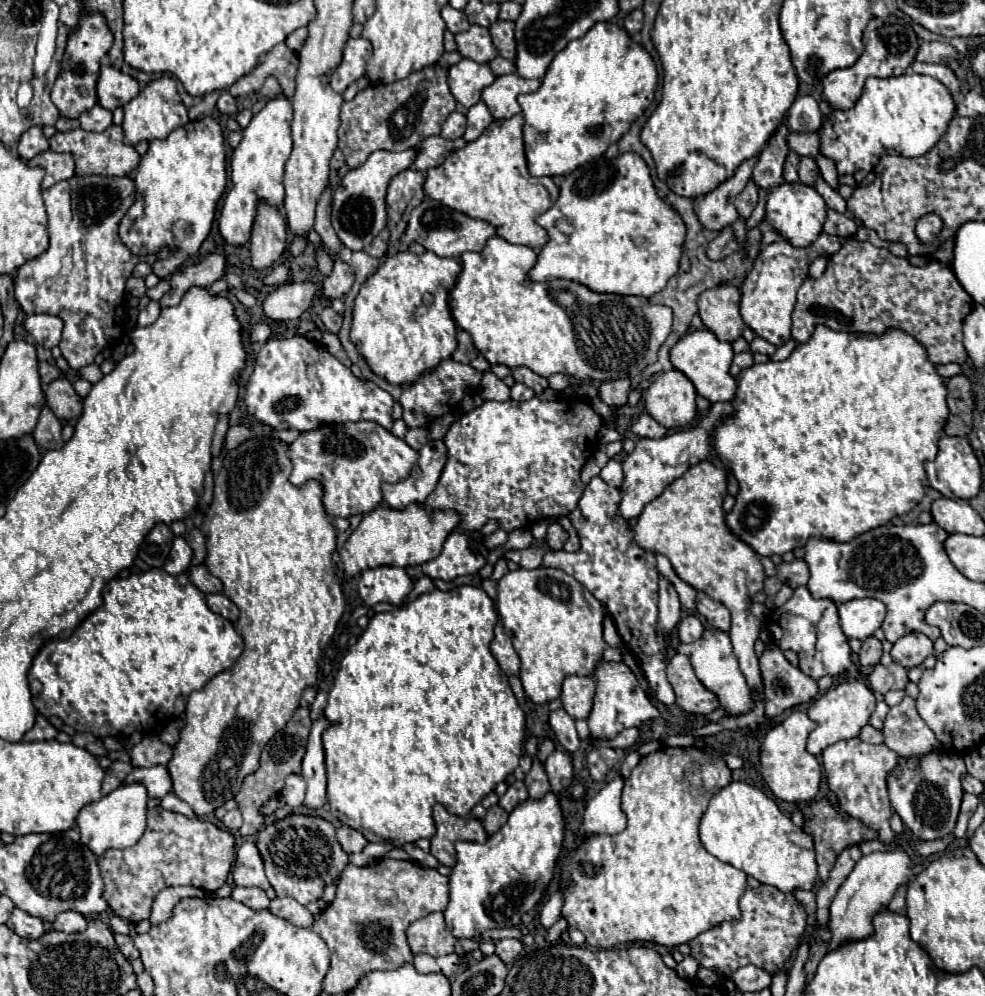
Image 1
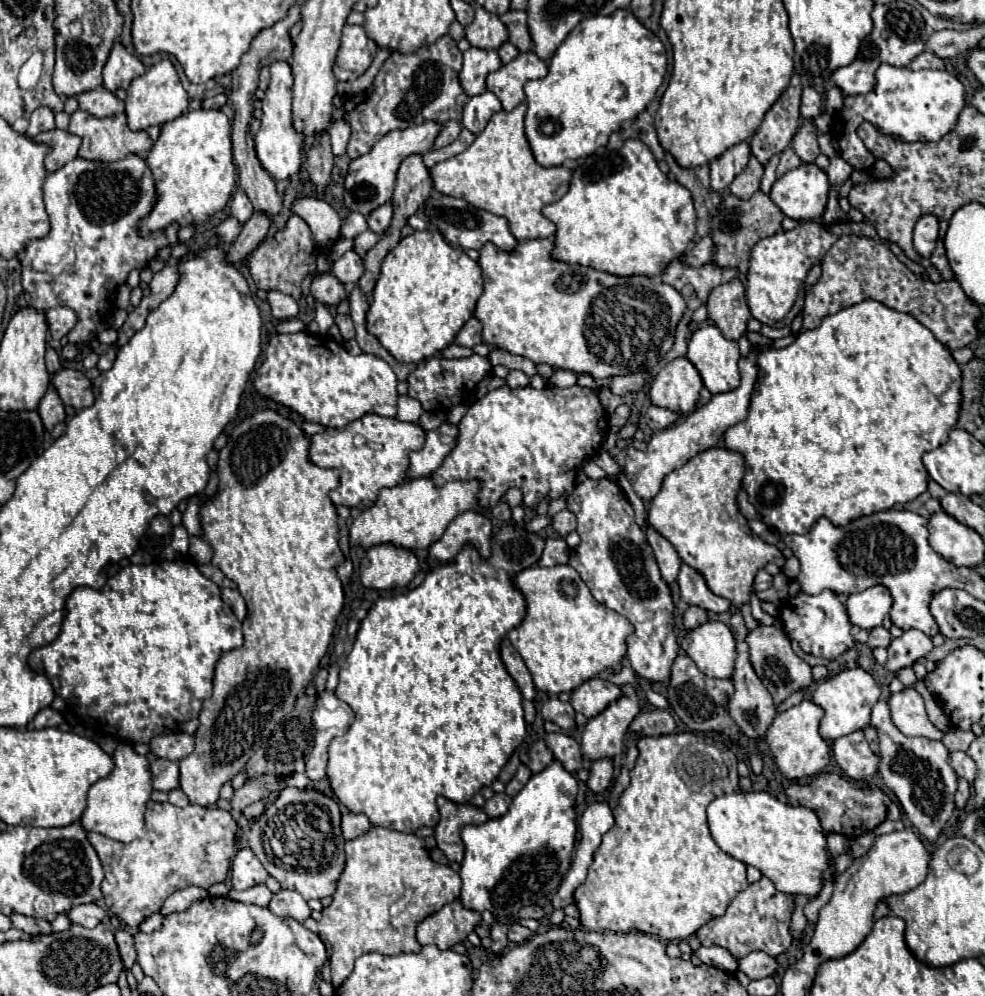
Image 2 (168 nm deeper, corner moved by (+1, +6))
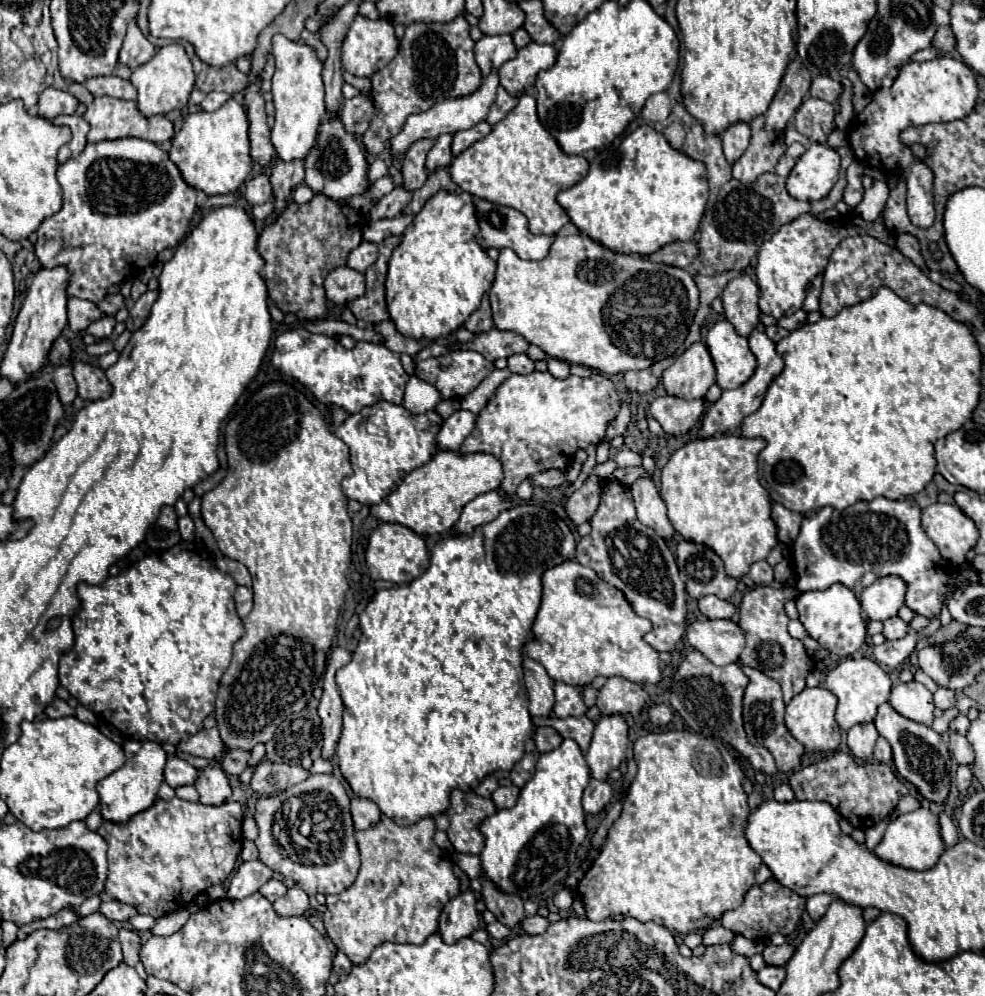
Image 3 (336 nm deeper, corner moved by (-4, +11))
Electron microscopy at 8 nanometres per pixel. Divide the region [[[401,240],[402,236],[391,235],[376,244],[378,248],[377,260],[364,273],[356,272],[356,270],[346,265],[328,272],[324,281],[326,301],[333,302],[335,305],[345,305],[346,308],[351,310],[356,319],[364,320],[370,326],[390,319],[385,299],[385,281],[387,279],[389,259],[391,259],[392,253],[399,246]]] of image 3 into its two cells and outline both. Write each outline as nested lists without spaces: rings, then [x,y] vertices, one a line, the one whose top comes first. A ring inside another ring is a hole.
[[[391,235],[376,244],[378,248],[377,260],[364,272],[366,292],[363,296],[345,305],[356,319],[364,320],[370,326],[390,319],[385,299],[385,281],[389,259],[391,259],[392,253],[399,246],[401,240],[402,236]]]
[[[340,266],[328,272],[324,281],[326,301],[346,305],[366,292],[365,275],[349,267]]]

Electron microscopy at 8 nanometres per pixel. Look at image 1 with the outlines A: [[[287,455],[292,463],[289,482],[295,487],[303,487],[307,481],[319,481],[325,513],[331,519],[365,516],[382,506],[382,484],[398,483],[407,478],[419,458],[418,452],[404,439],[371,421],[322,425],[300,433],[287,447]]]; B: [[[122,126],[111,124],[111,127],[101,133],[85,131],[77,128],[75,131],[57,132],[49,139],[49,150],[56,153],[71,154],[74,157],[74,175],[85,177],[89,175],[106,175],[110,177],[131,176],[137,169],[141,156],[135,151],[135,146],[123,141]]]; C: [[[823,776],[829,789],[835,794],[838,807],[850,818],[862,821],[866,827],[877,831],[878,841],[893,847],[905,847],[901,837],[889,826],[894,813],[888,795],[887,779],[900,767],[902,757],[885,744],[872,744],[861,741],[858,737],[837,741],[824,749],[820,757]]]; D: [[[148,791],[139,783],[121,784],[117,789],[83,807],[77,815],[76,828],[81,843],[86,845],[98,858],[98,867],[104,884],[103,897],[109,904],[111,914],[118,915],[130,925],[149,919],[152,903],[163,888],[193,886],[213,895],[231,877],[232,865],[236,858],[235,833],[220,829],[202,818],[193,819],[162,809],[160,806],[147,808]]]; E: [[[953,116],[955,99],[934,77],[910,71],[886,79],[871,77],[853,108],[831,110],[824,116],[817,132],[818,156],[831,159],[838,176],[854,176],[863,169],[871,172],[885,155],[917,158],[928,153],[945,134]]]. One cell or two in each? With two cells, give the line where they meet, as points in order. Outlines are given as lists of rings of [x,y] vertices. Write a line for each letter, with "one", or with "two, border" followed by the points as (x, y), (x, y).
A: one
B: one
C: one
D: two, border (148, 809), (145, 817), (145, 828), (133, 844), (127, 848), (109, 848), (98, 858)
E: one

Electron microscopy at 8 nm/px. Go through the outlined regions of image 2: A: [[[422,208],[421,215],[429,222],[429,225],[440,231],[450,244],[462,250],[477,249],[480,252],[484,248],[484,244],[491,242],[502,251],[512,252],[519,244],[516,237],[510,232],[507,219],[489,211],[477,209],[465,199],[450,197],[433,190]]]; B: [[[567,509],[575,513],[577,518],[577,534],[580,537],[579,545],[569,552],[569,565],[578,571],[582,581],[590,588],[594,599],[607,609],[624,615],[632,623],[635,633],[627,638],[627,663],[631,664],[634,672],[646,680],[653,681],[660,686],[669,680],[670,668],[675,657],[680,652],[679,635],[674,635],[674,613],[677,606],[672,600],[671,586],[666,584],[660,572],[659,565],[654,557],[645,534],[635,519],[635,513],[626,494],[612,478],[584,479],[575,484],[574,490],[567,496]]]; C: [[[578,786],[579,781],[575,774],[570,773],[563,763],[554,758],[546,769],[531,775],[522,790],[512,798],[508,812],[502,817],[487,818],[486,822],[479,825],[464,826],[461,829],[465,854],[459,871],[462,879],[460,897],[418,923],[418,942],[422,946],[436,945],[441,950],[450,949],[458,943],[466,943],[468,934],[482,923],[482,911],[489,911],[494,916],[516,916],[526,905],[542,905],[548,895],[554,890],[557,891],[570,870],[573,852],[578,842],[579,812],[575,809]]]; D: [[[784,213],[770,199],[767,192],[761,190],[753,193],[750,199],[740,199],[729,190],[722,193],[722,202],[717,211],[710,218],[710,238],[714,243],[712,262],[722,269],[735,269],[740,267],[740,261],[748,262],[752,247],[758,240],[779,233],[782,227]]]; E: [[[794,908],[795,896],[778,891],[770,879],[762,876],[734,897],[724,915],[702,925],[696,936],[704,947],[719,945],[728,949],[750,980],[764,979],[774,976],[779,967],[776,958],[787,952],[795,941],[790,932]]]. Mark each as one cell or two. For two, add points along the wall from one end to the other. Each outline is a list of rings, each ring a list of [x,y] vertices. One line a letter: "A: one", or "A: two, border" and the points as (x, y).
A: one
B: one
C: two, border (459, 897), (466, 907), (480, 912)
D: one
E: two, border (775, 958), (765, 951), (756, 949), (745, 954), (739, 960)

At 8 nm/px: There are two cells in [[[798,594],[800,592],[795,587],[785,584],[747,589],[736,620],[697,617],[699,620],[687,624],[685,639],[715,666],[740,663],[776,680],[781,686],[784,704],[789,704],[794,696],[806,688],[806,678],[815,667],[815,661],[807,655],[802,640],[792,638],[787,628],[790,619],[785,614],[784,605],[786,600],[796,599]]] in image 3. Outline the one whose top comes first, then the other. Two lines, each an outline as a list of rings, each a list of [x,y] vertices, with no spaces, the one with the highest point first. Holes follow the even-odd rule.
[[[785,584],[747,589],[736,616],[746,641],[738,663],[756,668],[776,680],[781,686],[785,705],[806,688],[806,678],[815,667],[815,661],[807,655],[802,640],[792,638],[787,628],[790,619],[785,614],[784,605],[786,600],[796,599],[798,594],[800,592],[795,587]]]
[[[697,618],[686,627],[685,639],[689,645],[715,666],[738,663],[746,641],[737,620]]]

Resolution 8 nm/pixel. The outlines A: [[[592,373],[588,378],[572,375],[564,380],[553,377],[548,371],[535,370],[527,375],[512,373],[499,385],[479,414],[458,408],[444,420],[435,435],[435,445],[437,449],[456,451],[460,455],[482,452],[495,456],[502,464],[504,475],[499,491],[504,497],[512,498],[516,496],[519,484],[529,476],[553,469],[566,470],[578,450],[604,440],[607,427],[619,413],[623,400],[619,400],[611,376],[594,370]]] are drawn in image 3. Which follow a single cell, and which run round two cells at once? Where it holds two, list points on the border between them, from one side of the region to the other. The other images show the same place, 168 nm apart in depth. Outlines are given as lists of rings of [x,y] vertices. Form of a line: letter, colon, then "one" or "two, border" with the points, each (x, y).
A: two, border (476, 415), (472, 429), (456, 448), (456, 451)

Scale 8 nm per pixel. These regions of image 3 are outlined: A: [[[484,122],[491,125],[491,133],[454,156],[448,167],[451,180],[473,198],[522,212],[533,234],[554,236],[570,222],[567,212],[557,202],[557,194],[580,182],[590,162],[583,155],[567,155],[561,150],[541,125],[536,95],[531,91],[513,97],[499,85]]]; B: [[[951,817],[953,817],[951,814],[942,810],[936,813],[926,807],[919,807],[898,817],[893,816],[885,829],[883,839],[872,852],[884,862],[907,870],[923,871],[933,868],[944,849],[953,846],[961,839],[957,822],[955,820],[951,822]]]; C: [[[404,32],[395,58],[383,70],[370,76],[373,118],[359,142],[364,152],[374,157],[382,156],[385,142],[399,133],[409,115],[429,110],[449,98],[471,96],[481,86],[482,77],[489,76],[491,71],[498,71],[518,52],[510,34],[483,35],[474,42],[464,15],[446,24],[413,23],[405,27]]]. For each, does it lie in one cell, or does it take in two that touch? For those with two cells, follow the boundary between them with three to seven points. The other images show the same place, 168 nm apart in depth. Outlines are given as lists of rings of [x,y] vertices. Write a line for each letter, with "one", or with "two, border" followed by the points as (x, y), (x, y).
A: two, border (518, 97), (513, 107), (491, 126)
B: two, border (936, 813), (940, 838), (946, 846)
C: two, border (476, 42), (473, 45), (473, 57), (482, 76)

